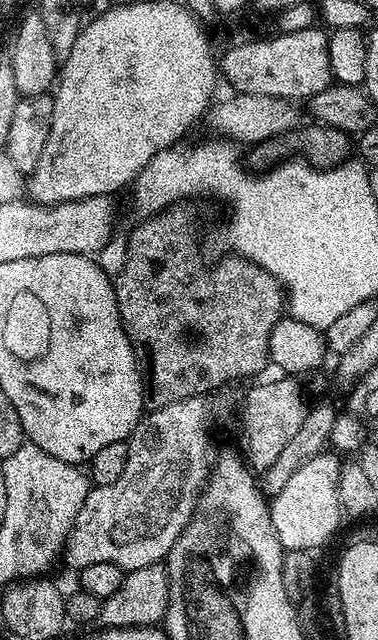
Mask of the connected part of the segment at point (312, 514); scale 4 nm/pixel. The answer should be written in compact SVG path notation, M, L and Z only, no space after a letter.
M326 450L313 456L292 478L288 478L284 490L273 497L270 504L270 517L278 541L286 550L318 550L334 536L338 528L338 519L343 519L342 503L338 497L338 483L343 465L338 464L339 457L333 451Z

